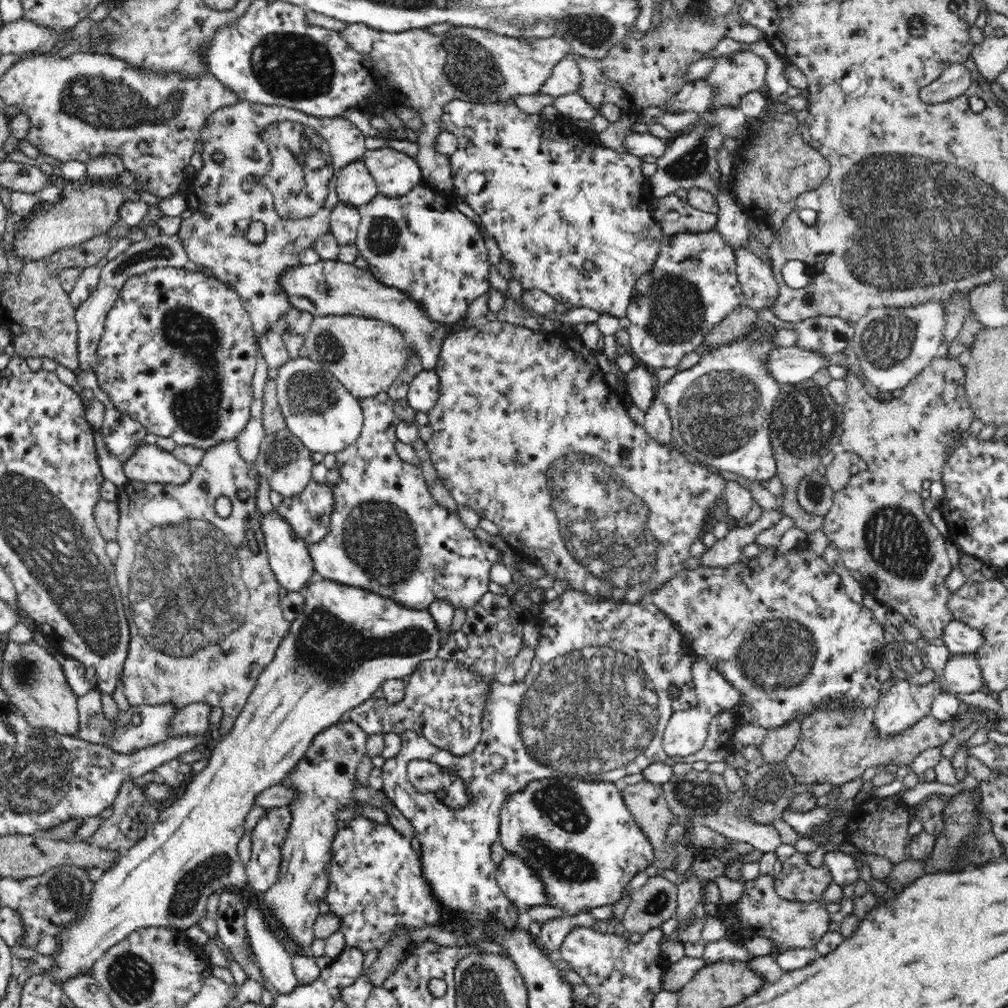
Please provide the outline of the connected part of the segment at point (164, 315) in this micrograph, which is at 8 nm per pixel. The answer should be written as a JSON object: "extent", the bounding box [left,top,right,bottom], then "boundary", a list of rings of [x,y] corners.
{"extent":[93,267,258,450],"boundary":[[[192,267],[156,268],[156,270],[148,270],[146,274],[132,276],[124,284],[113,307],[106,318],[106,332],[102,335],[97,350],[98,362],[93,370],[100,388],[112,399],[112,406],[144,425],[148,433],[172,438],[177,445],[182,446],[195,446],[206,450],[216,446],[222,440],[230,440],[230,438],[238,436],[244,430],[252,411],[252,380],[257,369],[258,347],[252,320],[234,289],[227,287],[214,277],[206,278],[202,271]]]}

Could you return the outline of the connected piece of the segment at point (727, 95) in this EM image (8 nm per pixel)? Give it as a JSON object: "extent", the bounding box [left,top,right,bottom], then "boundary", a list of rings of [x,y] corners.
{"extent":[707,50,768,107],"boundary":[[[750,50],[718,58],[707,78],[707,82],[715,86],[717,92],[710,107],[738,107],[744,94],[758,91],[766,84],[767,70],[768,63]]]}

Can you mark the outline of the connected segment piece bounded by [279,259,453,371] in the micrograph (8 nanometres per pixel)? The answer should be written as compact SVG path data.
M323 259L316 264L300 263L284 271L279 277L279 284L292 307L301 312L308 312L315 318L355 315L392 324L404 335L409 350L415 350L424 371L432 371L435 368L442 340L453 333L449 330L451 325L441 326L431 322L418 303L407 298L396 288L389 288L377 282L368 269L360 270L352 263Z

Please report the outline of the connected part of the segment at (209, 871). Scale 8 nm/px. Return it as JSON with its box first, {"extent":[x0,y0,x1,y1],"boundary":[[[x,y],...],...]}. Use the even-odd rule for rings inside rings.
{"extent":[46,578,441,983],"boundary":[[[326,578],[315,582],[309,581],[303,590],[304,608],[302,608],[302,612],[291,621],[290,630],[280,640],[274,658],[260,673],[254,690],[248,697],[246,706],[241,709],[241,713],[236,717],[232,732],[228,733],[224,740],[220,740],[220,743],[212,750],[209,758],[210,764],[206,766],[203,772],[197,775],[193,774],[192,778],[186,781],[186,791],[179,793],[175,802],[161,809],[158,820],[147,828],[146,834],[132,848],[123,851],[118,857],[118,862],[110,870],[104,872],[102,878],[94,885],[90,895],[90,902],[88,902],[87,913],[82,917],[82,920],[74,923],[69,929],[62,931],[56,936],[56,940],[59,940],[61,944],[61,951],[53,957],[56,958],[58,964],[46,972],[54,983],[58,982],[58,980],[62,982],[64,978],[72,978],[76,974],[90,973],[94,962],[104,952],[108,951],[110,946],[123,941],[131,932],[138,928],[162,927],[183,932],[186,928],[198,924],[198,920],[206,915],[206,903],[210,894],[216,893],[228,886],[242,886],[246,884],[245,865],[242,864],[240,857],[237,855],[237,846],[241,836],[246,832],[244,823],[249,812],[256,805],[257,796],[268,790],[267,788],[282,783],[291,774],[298,762],[306,755],[306,751],[309,750],[310,744],[312,744],[317,734],[329,728],[332,724],[338,723],[338,720],[346,712],[356,708],[365,700],[378,695],[385,680],[401,679],[404,676],[408,676],[408,674],[411,675],[416,670],[416,666],[422,663],[422,660],[430,660],[437,657],[438,651],[441,648],[438,643],[440,633],[438,633],[436,624],[430,613],[428,613],[428,609],[406,609],[406,607],[402,607],[402,605],[398,605],[398,603],[386,597],[374,594],[374,592],[340,584]]]}

